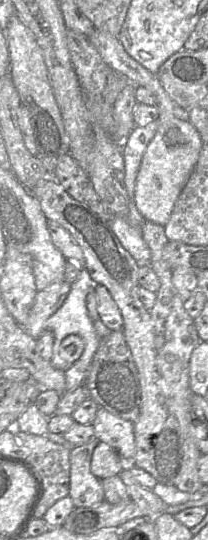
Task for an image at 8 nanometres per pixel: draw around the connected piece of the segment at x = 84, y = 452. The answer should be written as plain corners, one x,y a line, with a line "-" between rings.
93,437
85,444
70,450
70,489
75,507
89,507
104,500
102,480
91,472
91,459
94,448
100,441

